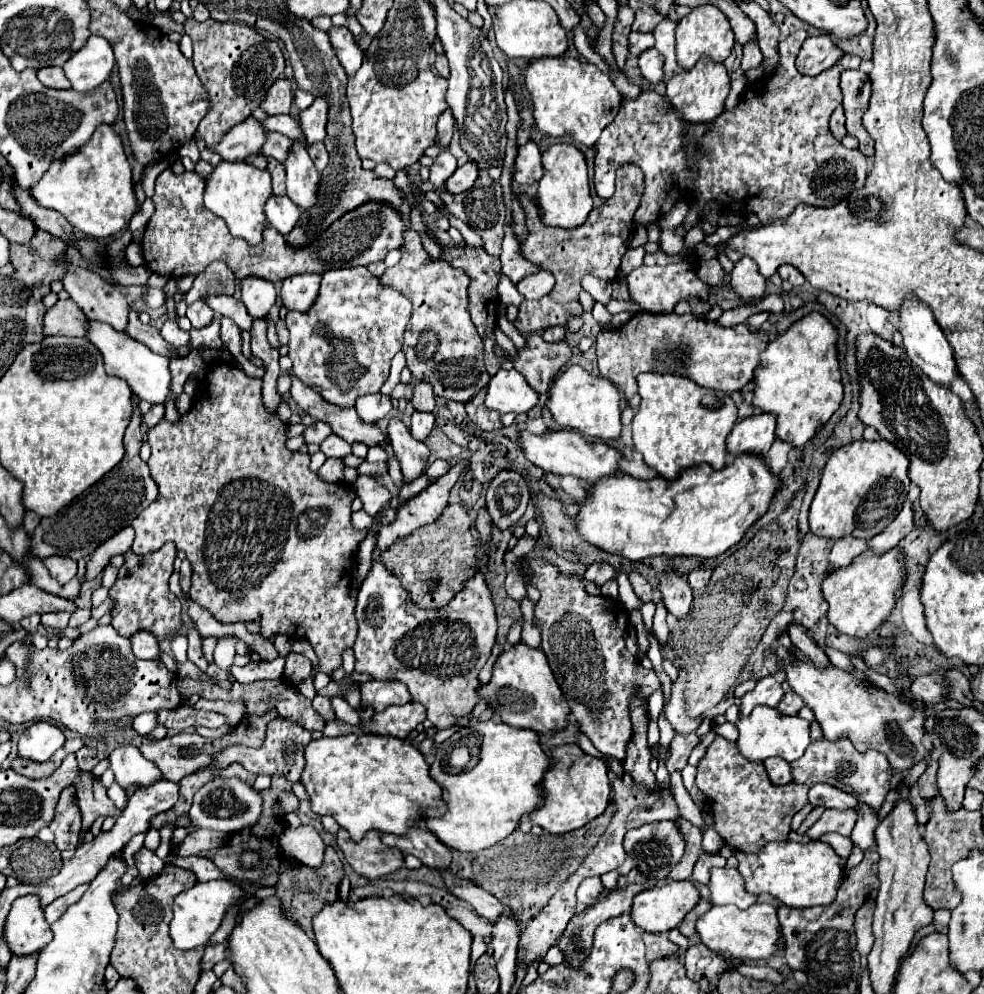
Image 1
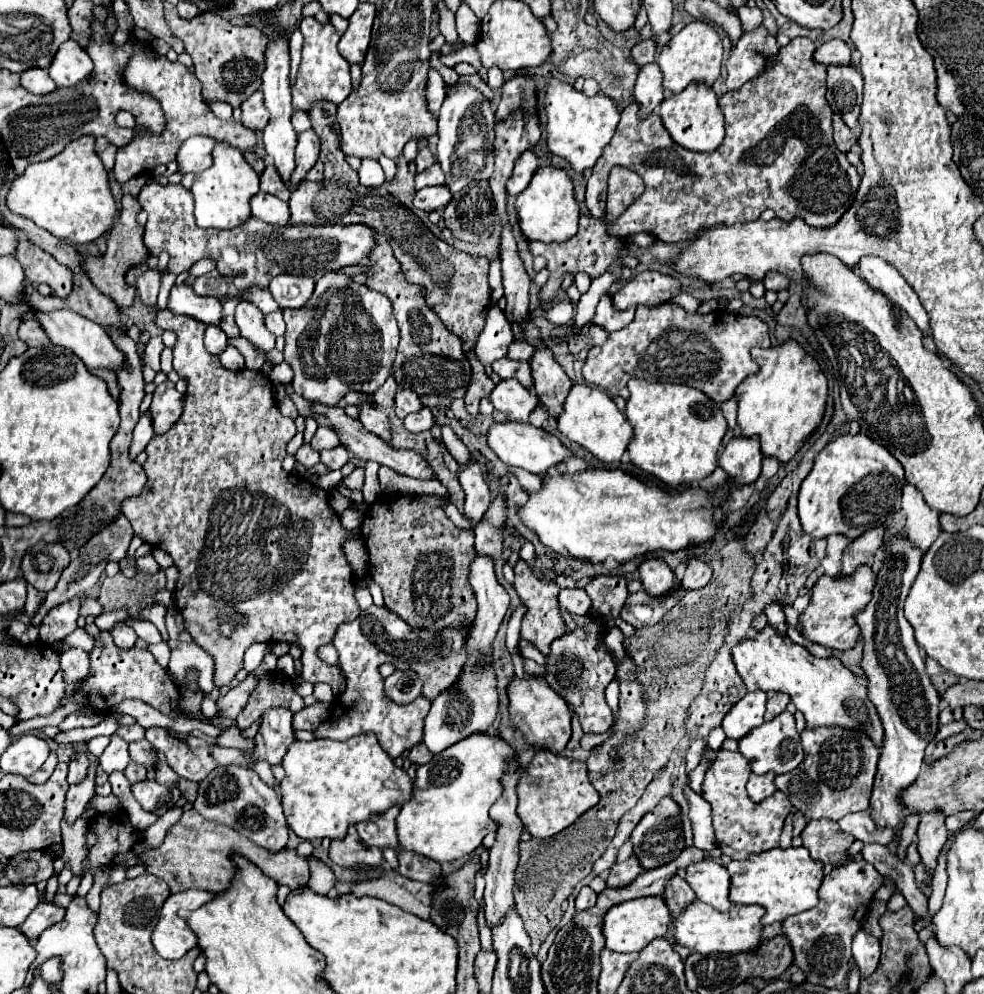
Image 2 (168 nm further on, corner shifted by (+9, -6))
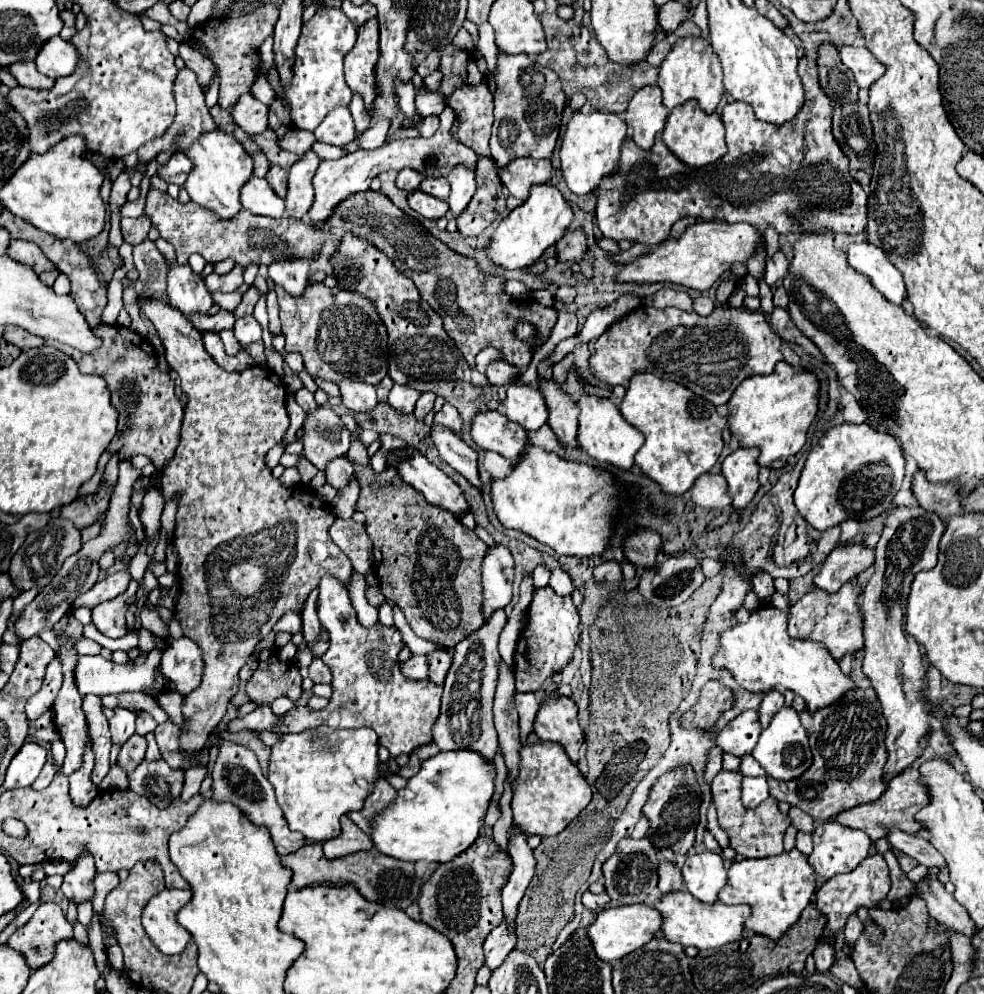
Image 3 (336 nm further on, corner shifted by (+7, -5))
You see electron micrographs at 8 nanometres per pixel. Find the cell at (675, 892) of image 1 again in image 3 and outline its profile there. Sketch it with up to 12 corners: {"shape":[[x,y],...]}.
{"shape":[[618,904],[588,928],[596,954],[614,962],[648,944],[662,916]]}

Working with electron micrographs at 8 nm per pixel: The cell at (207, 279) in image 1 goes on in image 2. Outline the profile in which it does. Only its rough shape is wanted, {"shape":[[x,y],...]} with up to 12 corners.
{"shape":[[216,269],[198,277],[198,295],[220,297],[228,291],[226,277]]}

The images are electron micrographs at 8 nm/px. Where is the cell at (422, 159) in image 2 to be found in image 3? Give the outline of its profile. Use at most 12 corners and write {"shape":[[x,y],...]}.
{"shape":[[400,170],[396,186],[414,192],[422,182],[420,172]]}

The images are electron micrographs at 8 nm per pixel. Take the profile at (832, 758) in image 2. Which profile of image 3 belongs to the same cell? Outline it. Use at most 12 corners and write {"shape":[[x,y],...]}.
{"shape":[[872,688],[800,720],[804,776],[766,776],[776,800],[830,820],[886,790],[886,720]]}

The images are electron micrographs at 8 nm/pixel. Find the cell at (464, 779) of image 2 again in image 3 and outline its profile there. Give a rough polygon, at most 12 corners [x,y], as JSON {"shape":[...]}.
{"shape":[[438,752],[372,822],[378,852],[450,862],[478,838],[496,766]]}

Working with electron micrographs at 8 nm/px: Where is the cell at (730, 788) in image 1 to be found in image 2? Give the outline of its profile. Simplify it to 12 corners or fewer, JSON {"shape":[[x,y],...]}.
{"shape":[[718,751],[704,777],[718,847],[732,859],[780,843],[790,799],[746,795],[746,757]]}

